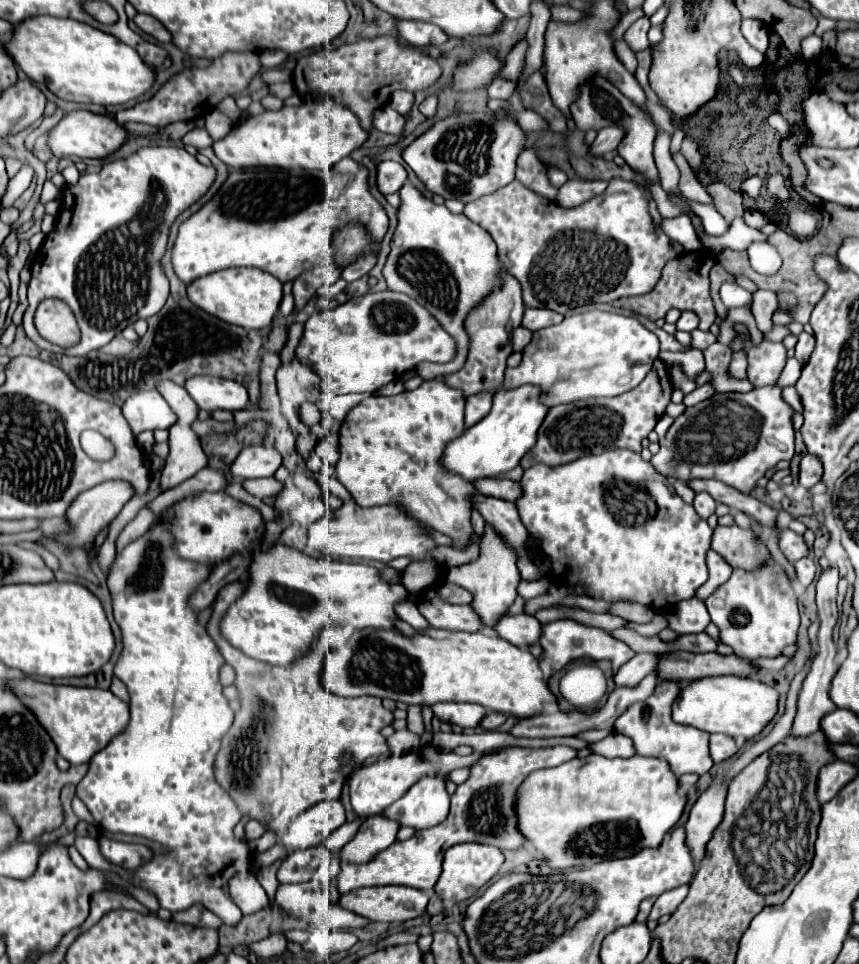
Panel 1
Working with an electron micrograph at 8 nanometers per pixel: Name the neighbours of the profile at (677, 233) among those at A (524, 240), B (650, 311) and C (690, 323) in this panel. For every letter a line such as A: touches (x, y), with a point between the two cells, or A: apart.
A: touches (664, 233)
B: touches (692, 251)
C: apart

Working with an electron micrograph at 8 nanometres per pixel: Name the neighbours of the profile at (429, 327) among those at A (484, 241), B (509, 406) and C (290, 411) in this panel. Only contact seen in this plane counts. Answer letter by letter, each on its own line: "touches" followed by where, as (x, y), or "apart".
A: touches (436, 320)
B: apart
C: touches (307, 365)

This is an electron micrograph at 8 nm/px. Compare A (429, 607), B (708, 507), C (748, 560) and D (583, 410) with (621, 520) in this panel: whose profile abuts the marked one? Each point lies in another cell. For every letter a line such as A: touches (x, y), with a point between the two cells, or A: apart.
A: apart
B: touches (698, 513)
C: touches (711, 539)
D: touches (611, 449)

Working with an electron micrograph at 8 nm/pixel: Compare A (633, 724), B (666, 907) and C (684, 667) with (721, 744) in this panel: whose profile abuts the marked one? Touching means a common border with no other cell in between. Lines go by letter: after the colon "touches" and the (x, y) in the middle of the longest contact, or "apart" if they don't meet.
A: touches (709, 750)
B: apart
C: apart

